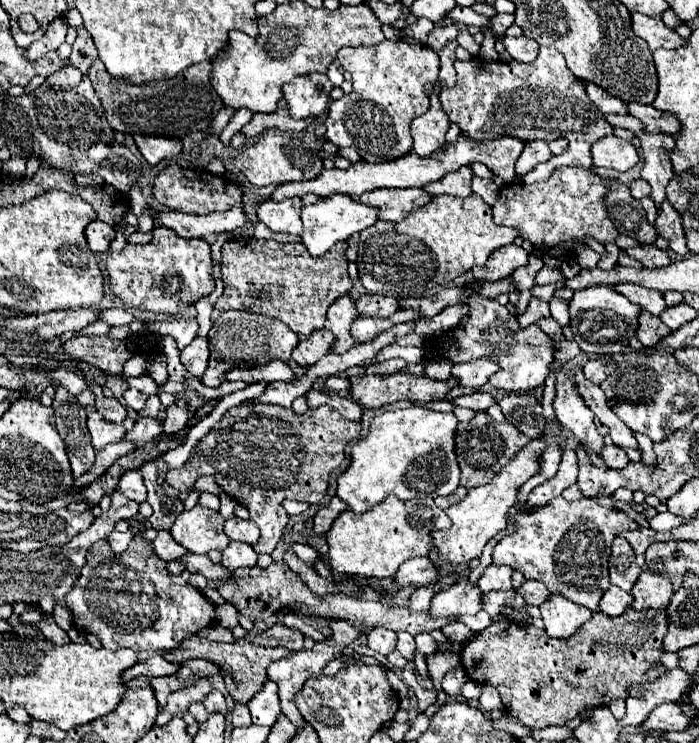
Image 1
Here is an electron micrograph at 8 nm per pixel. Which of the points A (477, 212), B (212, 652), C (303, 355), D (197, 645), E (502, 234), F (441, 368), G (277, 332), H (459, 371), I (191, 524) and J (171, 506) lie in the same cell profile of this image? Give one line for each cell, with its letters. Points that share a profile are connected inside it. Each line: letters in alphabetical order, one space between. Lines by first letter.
A E
B D
C
F
G
H
I
J

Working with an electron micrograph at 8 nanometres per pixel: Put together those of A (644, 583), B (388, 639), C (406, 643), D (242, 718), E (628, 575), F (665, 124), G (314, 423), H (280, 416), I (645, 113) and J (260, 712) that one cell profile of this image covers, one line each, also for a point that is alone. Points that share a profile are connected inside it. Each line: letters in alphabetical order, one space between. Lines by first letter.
A
B
C
D
E
F I
G H
J

